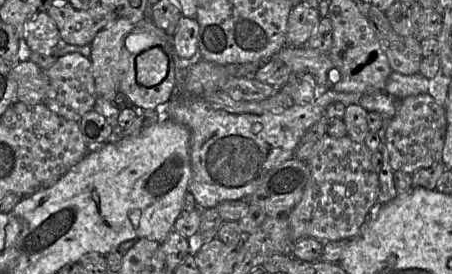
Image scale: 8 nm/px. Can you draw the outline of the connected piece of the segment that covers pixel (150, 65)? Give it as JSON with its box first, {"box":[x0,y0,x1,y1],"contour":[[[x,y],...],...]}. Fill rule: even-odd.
{"box":[136,47,169,87],"contour":[[[149,47],[136,56],[136,80],[144,87],[154,87],[167,76],[169,58],[160,47]]]}

